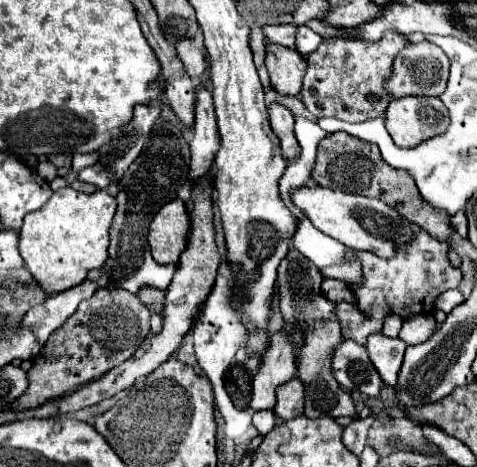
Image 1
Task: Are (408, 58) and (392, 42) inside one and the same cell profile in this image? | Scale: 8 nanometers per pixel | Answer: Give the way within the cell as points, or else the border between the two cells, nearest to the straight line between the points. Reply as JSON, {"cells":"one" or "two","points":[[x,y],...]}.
{"cells":"two","points":[[392,99],[385,91],[384,82],[387,81],[393,72],[393,61],[397,53],[400,53],[410,43]]}

